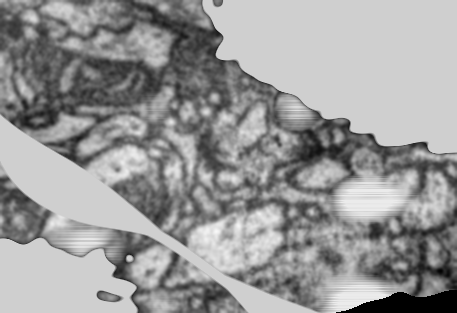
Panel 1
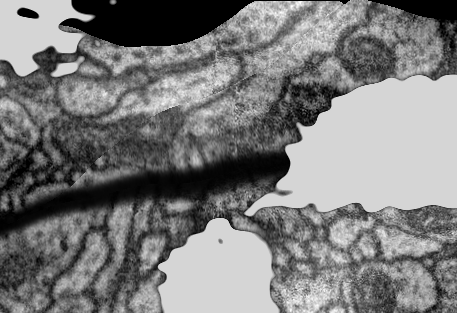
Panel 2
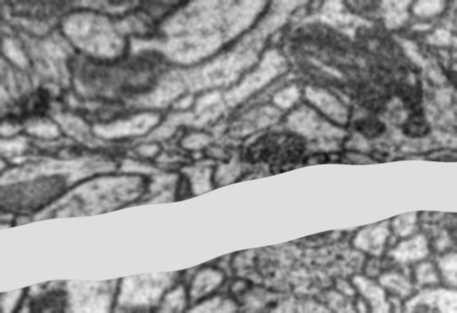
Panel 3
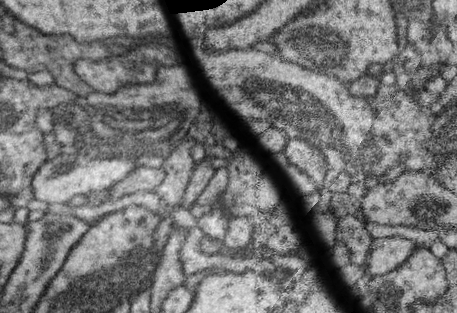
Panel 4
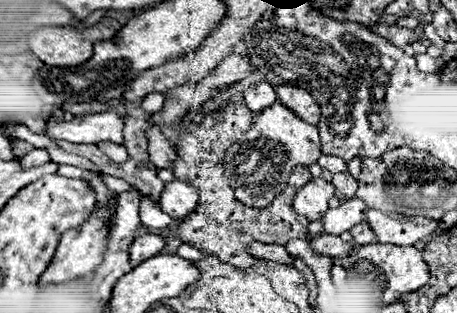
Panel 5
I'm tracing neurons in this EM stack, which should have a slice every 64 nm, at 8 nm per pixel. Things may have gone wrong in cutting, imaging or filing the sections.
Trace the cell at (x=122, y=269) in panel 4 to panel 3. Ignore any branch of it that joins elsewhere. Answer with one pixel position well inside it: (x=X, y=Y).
(x=68, y=308)

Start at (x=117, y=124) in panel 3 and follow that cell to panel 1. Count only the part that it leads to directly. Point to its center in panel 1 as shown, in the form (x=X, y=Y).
(x=41, y=127)

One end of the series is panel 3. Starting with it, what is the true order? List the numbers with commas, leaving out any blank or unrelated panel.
3, 5, 2, 4, 1

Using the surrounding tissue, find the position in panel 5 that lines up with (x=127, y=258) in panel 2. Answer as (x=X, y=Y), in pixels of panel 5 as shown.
(x=111, y=257)

